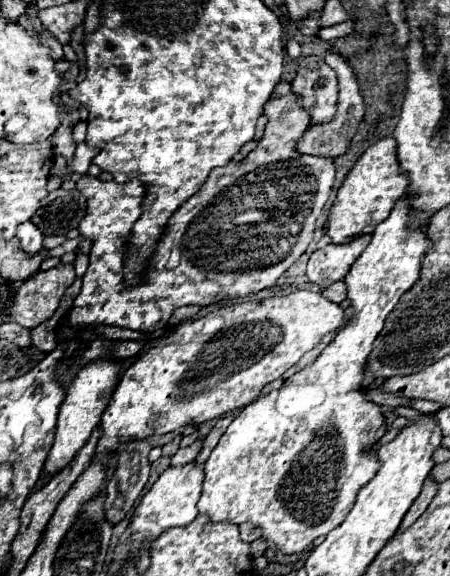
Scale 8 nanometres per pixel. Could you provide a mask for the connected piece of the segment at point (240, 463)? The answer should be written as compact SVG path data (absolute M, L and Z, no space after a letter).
M400 198L388 220L378 224L372 234L372 242L344 278L348 300L354 308L350 322L338 330L334 340L310 366L290 376L280 390L270 390L256 402L248 404L228 426L218 446L206 460L204 492L198 502L200 514L208 514L214 522L242 524L248 520L260 526L264 530L262 538L268 542L272 540L284 554L302 552L318 536L326 536L332 528L344 522L344 516L356 502L358 490L368 484L380 468L374 446L386 432L382 408L370 402L360 390L366 362L376 336L384 328L386 316L394 310L400 296L418 280L422 258L432 244L426 230L416 232L408 228L408 222L414 216L416 212L410 208L410 198Z

